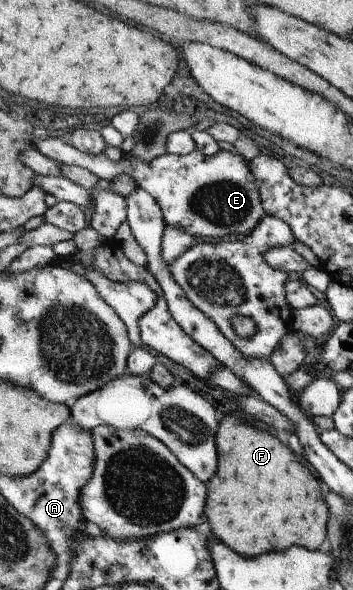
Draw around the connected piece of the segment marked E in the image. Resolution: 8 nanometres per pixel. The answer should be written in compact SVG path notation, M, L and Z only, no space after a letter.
M45 138L41 141L37 148L41 153L51 157L54 161L59 161L61 165L75 165L75 167L83 167L87 171L91 171L93 175L97 175L99 179L113 180L119 172L125 171L127 175L132 177L139 189L148 191L159 204L161 208L165 225L175 227L175 229L183 229L185 233L199 237L199 239L231 239L231 235L247 235L249 229L253 229L257 225L257 221L263 217L263 201L262 196L257 195L259 185L255 183L255 175L251 173L251 169L247 169L247 165L241 161L238 154L220 149L217 155L203 155L202 151L197 149L191 151L187 155L175 155L173 153L165 153L153 159L149 163L143 163L139 159L133 159L123 155L121 161L112 161L105 153L97 153L91 155L87 152L79 151L72 144L69 138Z

